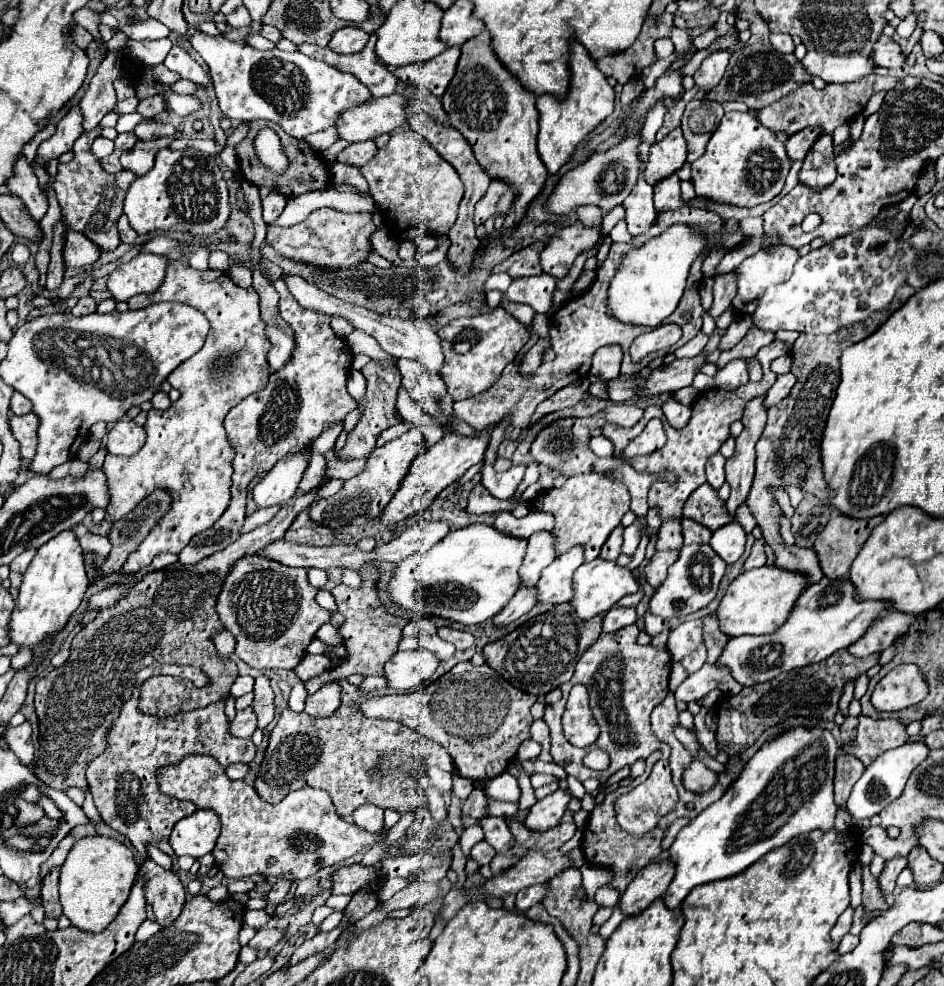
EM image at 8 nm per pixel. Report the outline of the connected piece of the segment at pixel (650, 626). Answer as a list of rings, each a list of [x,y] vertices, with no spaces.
[[[646,610],[644,620],[646,620],[646,632],[652,634],[652,636],[656,636],[656,634],[660,634],[664,628],[668,628],[668,622],[666,622],[664,618],[654,616],[650,610]]]

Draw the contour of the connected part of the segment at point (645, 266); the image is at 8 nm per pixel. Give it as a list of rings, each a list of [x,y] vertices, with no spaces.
[[[672,224],[666,232],[650,238],[638,248],[632,248],[626,258],[622,258],[622,264],[618,266],[610,290],[608,290],[608,312],[616,320],[622,320],[624,324],[638,324],[638,326],[660,326],[664,318],[668,318],[684,292],[688,270],[692,262],[702,256],[710,254],[714,250],[730,252],[744,244],[746,234],[742,230],[718,230],[714,234],[708,234],[704,230],[694,230],[690,224]]]

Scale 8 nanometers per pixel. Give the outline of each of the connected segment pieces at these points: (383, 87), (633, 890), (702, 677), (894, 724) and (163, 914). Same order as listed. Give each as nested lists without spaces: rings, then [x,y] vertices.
[[[376,34],[370,36],[366,48],[358,54],[336,54],[330,48],[320,48],[316,44],[298,44],[298,52],[310,56],[310,58],[318,58],[334,68],[338,68],[340,72],[350,72],[352,76],[356,76],[368,90],[372,96],[388,96],[396,92],[398,80],[392,76],[392,72],[378,62],[378,58],[374,56],[374,38]]]
[[[666,860],[660,864],[648,864],[628,884],[620,896],[620,910],[624,916],[636,916],[644,912],[656,898],[666,894],[666,888],[674,876],[674,866]]]
[[[704,664],[698,672],[690,674],[678,686],[678,694],[674,692],[674,696],[676,696],[676,700],[682,700],[682,702],[696,702],[714,688],[720,688],[728,696],[734,696],[742,690],[742,686],[734,678],[730,678],[728,670],[716,668],[714,664]]]
[[[860,716],[858,720],[858,732],[854,740],[844,746],[844,754],[852,754],[860,762],[874,762],[882,752],[898,748],[908,740],[906,728],[894,718],[874,720]]]
[[[144,860],[140,864],[136,880],[144,880],[146,902],[152,906],[156,922],[166,928],[170,926],[184,906],[186,890],[174,870],[158,866],[154,860]]]

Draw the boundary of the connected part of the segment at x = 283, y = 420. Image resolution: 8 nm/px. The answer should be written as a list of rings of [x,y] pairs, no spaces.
[[[274,280],[272,284],[280,294],[280,316],[290,324],[290,328],[294,328],[294,358],[290,358],[278,372],[270,374],[264,390],[250,394],[228,412],[224,426],[230,446],[236,452],[232,460],[232,500],[222,518],[210,530],[194,536],[190,544],[178,554],[182,564],[196,564],[198,560],[208,558],[210,554],[234,542],[240,536],[240,528],[246,518],[244,510],[248,484],[256,476],[268,472],[286,454],[310,444],[326,426],[344,420],[346,414],[356,408],[356,400],[346,390],[354,358],[346,338],[340,338],[330,328],[328,316],[322,316],[322,312],[314,312],[310,308],[302,308],[290,296],[284,280]]]

